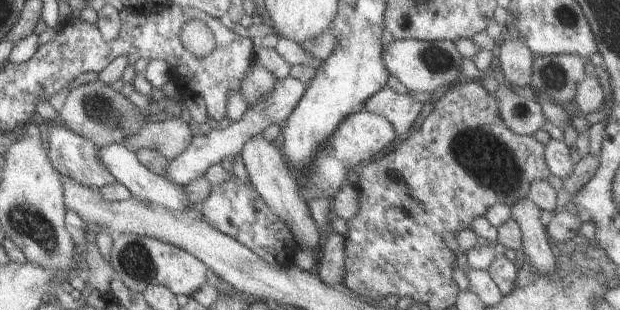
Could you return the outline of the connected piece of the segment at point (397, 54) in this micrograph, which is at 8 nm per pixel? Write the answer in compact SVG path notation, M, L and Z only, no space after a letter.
M392 40L380 49L380 58L387 75L402 83L407 91L431 92L441 85L453 85L462 79L459 64L461 56L449 40Z

